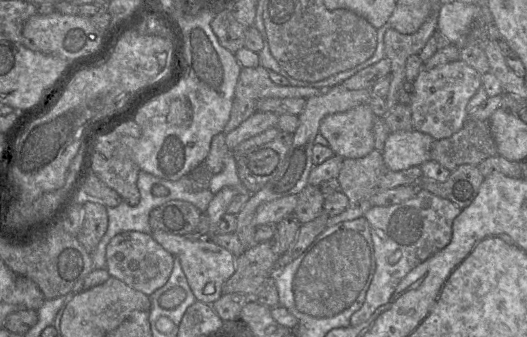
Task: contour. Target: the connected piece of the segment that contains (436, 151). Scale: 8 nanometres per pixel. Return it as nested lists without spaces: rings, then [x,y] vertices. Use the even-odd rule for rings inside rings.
[[[467,120],[452,136],[434,140],[431,145],[431,160],[449,171],[460,165],[477,166],[498,151],[489,120]]]

